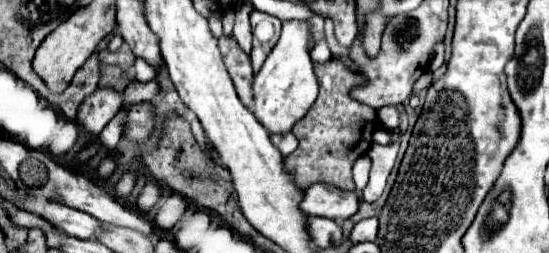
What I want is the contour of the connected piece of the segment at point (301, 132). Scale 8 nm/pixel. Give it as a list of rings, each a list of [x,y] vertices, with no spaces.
[[[332,59],[324,65],[314,65],[318,77],[320,93],[308,113],[292,127],[292,133],[298,137],[300,145],[294,153],[284,157],[284,167],[290,171],[298,189],[306,189],[312,183],[328,183],[344,191],[354,191],[352,165],[354,161],[368,151],[370,137],[374,129],[380,127],[376,111],[350,99],[350,89],[362,83],[358,73],[344,67],[338,59]]]

